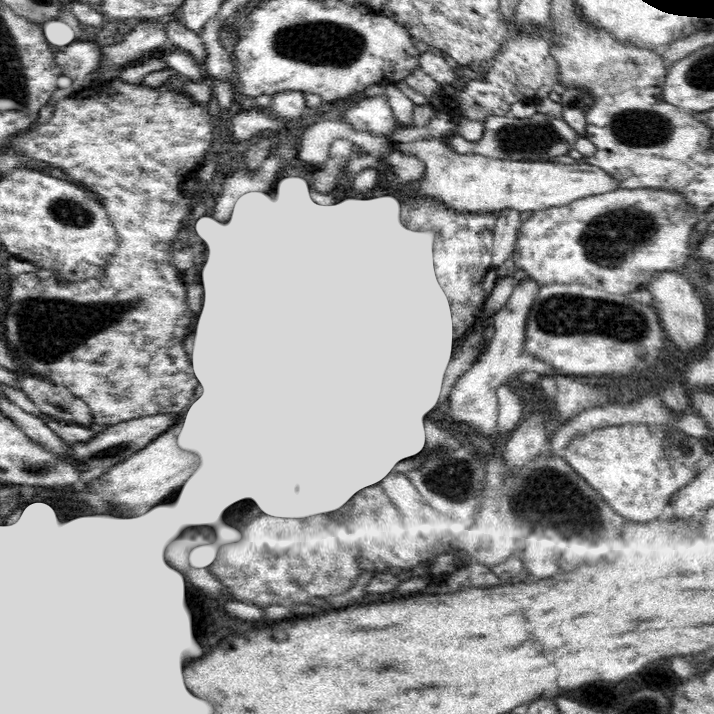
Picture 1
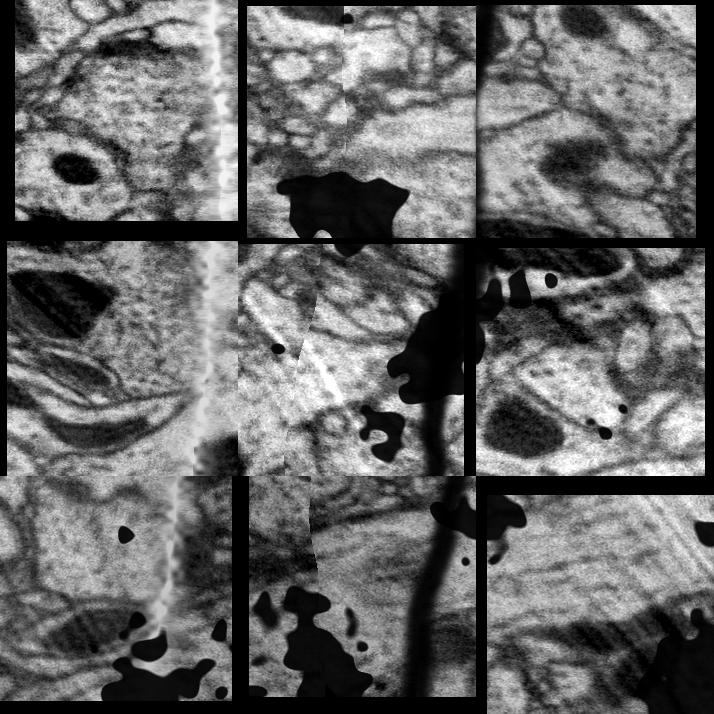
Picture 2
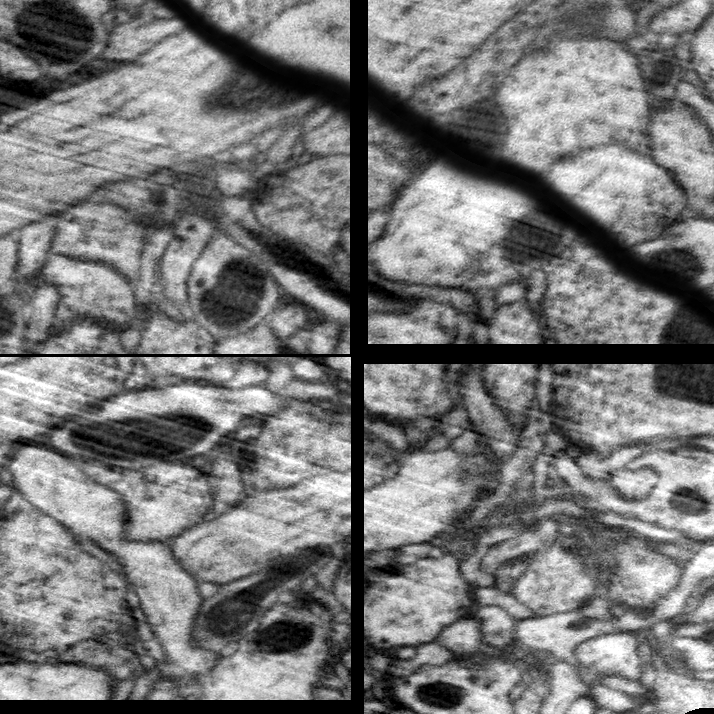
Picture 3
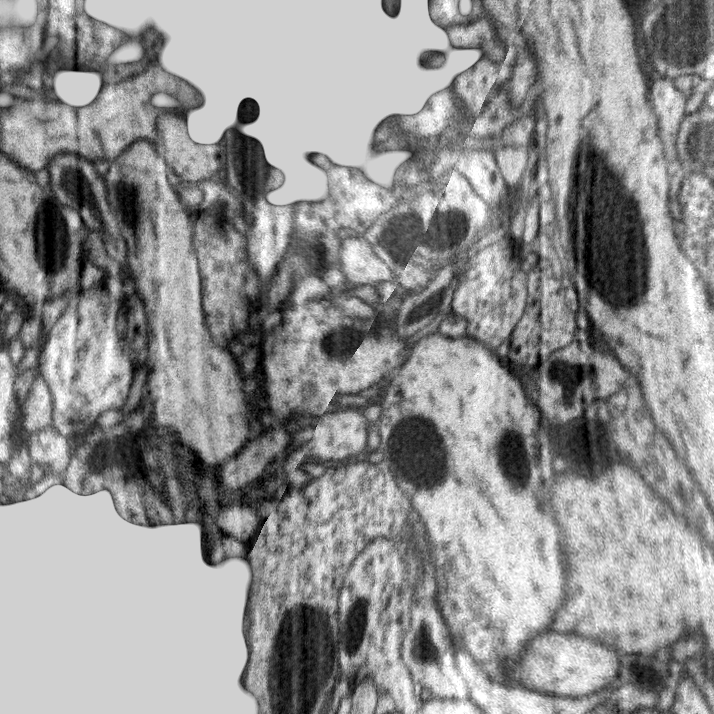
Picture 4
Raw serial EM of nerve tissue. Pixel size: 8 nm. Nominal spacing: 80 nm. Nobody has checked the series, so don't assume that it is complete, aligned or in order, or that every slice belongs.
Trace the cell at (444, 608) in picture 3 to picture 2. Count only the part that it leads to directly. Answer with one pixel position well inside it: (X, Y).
(362, 50)

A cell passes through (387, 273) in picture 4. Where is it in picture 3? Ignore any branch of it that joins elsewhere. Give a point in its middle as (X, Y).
(256, 349)

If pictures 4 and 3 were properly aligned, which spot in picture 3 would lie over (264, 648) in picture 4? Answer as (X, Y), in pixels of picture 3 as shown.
(700, 417)

